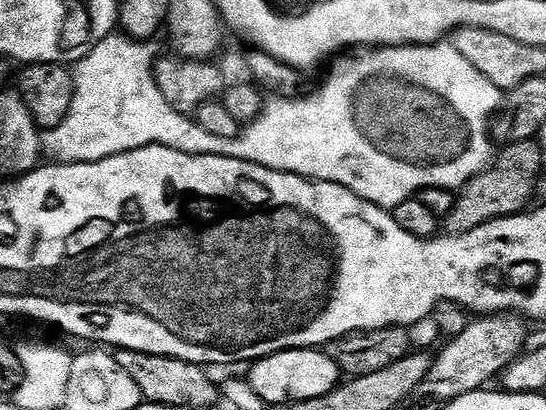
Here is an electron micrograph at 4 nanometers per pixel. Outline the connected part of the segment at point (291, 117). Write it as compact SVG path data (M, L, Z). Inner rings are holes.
M112 34L105 37L101 42L97 42L97 46L93 46L93 50L89 50L89 54L85 54L85 58L81 58L73 68L73 102L69 106L71 120L75 120L75 116L79 116L79 112L83 112L83 128L75 128L75 136L79 136L79 140L83 140L83 144L87 144L87 140L99 140L99 156L102 156L103 159L116 156L117 154L132 152L150 144L160 144L166 148L181 150L185 154L193 154L194 156L228 156L229 158L244 160L250 164L260 164L269 170L292 172L298 176L306 176L313 180L324 180L325 182L340 184L345 186L345 190L353 190L353 194L357 194L361 198L365 198L369 202L373 202L377 206L388 210L392 210L406 200L412 199L422 188L458 190L464 184L467 184L477 173L482 172L493 159L493 147L491 148L493 137L490 131L493 117L503 107L505 99L504 89L493 86L493 82L489 82L489 78L485 78L485 74L480 74L463 55L457 54L457 50L450 42L416 44L414 46L400 44L398 46L360 47L358 50L339 58L344 58L344 60L336 59L334 61L336 64L328 70L327 81L320 86L319 92L313 93L312 96L299 94L294 99L268 99L264 103L263 111L260 115L254 121L248 123L237 136L230 140L209 134L190 115L173 110L173 106L169 106L169 102L165 102L161 90L155 84L154 71L148 65L146 68L143 64L135 64L135 48L137 48L136 41L132 40L130 36L126 34ZM87 116L95 116L95 128L87 128Z

